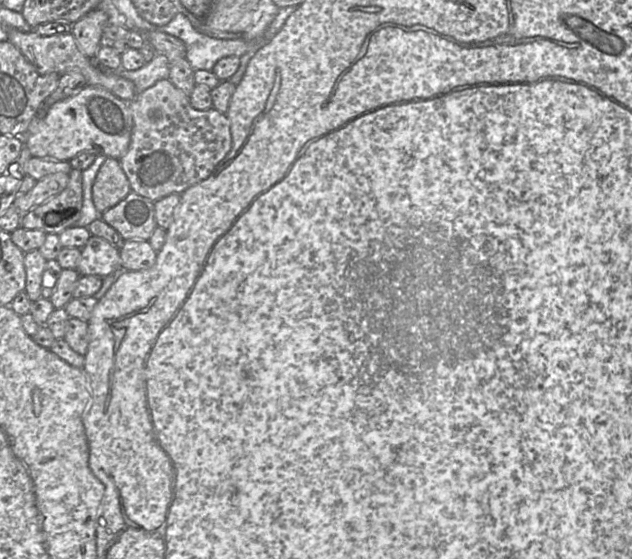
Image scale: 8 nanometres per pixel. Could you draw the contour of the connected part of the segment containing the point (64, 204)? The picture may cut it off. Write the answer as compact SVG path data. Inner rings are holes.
M72 169L66 188L22 214L19 228L60 234L75 226L83 206L82 171Z

